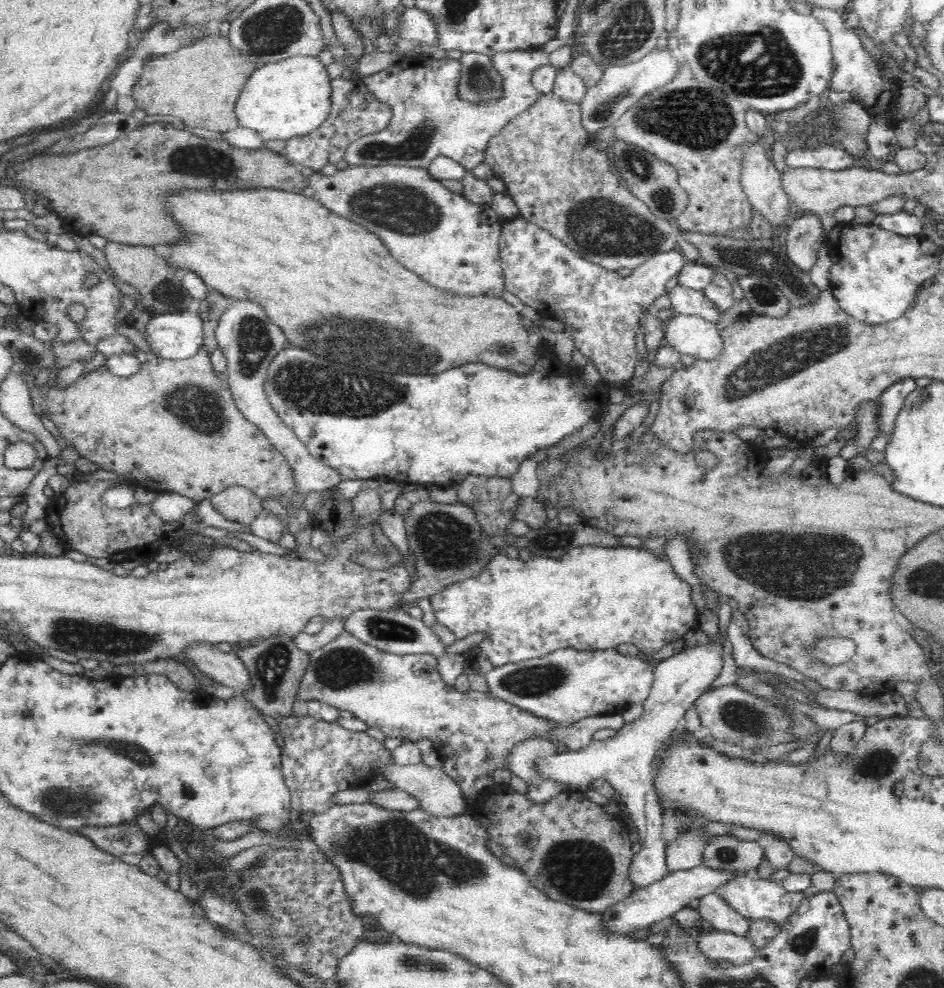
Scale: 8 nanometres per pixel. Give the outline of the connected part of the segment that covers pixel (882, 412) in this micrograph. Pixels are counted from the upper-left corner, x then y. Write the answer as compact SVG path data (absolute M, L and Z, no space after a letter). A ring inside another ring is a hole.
M900 378L898 382L894 382L892 386L888 386L887 390L879 396L879 434L885 433L886 436L892 434L894 430L895 418L902 408L904 400L919 387L914 381L916 378Z

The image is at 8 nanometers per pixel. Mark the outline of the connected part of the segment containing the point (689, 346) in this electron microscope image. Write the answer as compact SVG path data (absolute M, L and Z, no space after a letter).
M674 312L665 324L663 342L680 354L688 354L696 360L712 360L720 354L722 337L716 323L698 314Z

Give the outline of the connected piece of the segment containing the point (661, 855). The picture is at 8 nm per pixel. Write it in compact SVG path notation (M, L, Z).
M719 634L718 640L711 640L706 646L696 646L690 648L685 646L678 654L672 654L670 658L664 658L655 666L653 685L648 698L643 702L643 713L634 721L625 723L622 730L613 738L597 741L593 740L588 746L578 751L557 753L549 758L538 758L535 761L537 774L545 782L558 782L566 790L587 794L594 780L603 778L608 781L615 791L622 796L622 801L626 805L627 813L634 821L634 826L638 829L641 850L633 856L630 867L630 879L636 885L636 889L646 887L654 882L660 882L669 871L667 869L667 845L662 838L663 809L659 806L659 799L653 789L652 764L656 754L663 749L664 742L671 736L672 730L676 730L680 725L680 720L686 714L686 710L696 702L696 699L704 692L708 691L708 686L720 676L722 672L722 642L724 638Z

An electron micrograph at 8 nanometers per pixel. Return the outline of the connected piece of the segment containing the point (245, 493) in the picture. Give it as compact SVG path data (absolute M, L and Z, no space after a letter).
M232 484L211 498L213 507L226 519L250 526L262 510L262 499L251 490Z

